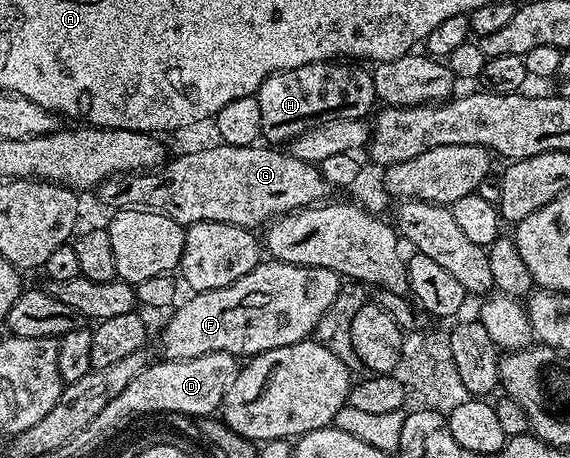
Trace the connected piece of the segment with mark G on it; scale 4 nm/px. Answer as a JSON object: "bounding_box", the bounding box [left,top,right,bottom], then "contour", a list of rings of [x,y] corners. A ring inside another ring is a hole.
{"bounding_box":[95,143,330,231],"contour":[[[260,143],[246,147],[215,144],[209,149],[184,153],[173,161],[172,158],[165,160],[163,165],[154,169],[110,175],[101,185],[96,186],[95,196],[100,196],[101,203],[109,205],[109,210],[112,211],[145,209],[147,213],[166,215],[185,227],[203,221],[217,221],[253,231],[259,230],[259,225],[267,226],[283,214],[307,209],[310,205],[323,202],[329,196],[327,193],[330,193],[330,187],[320,174],[319,168],[302,159],[294,159],[294,155],[290,155],[283,148],[265,147]]]}

